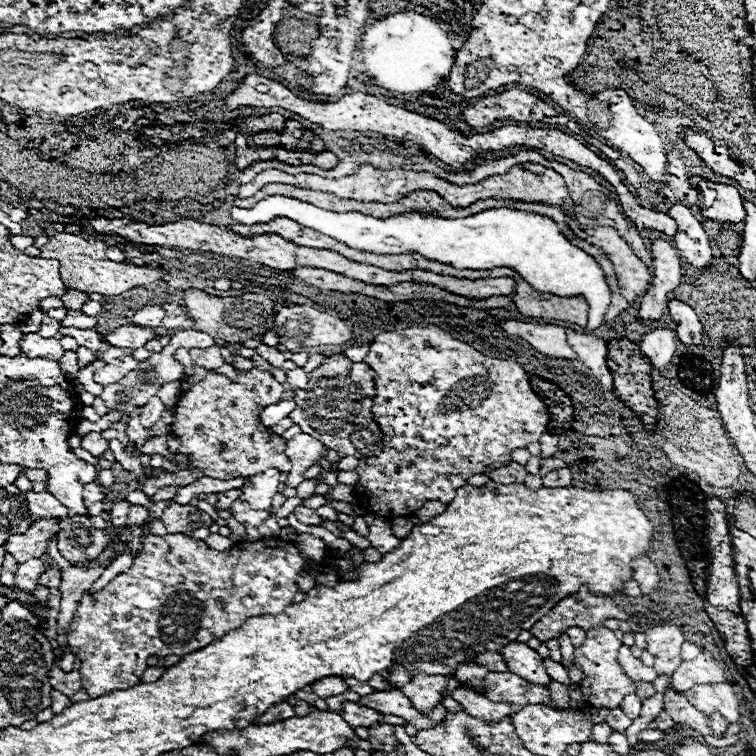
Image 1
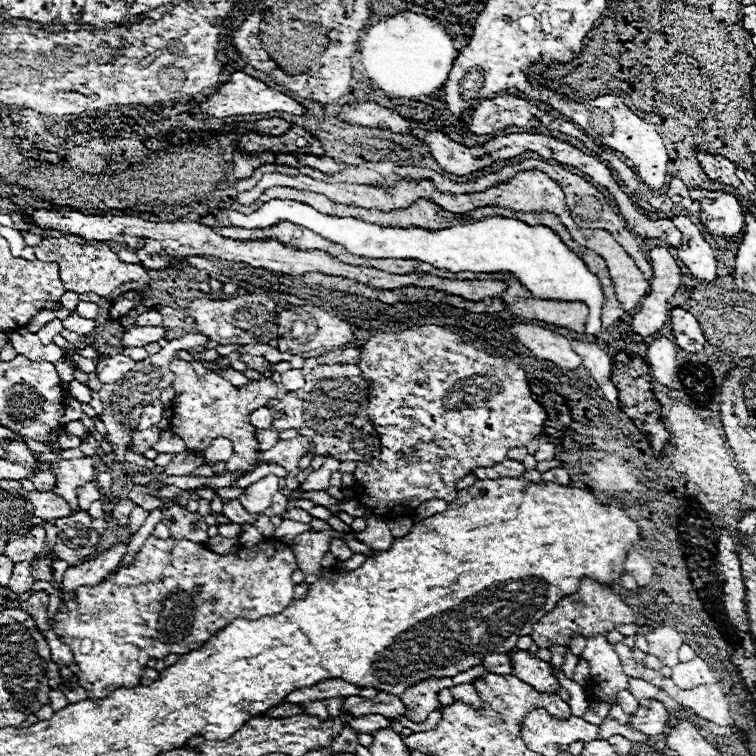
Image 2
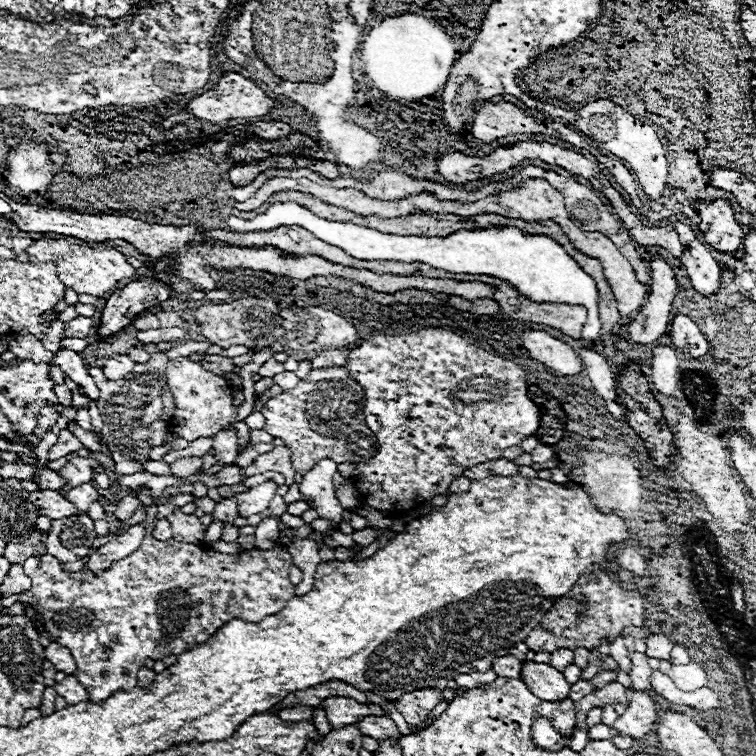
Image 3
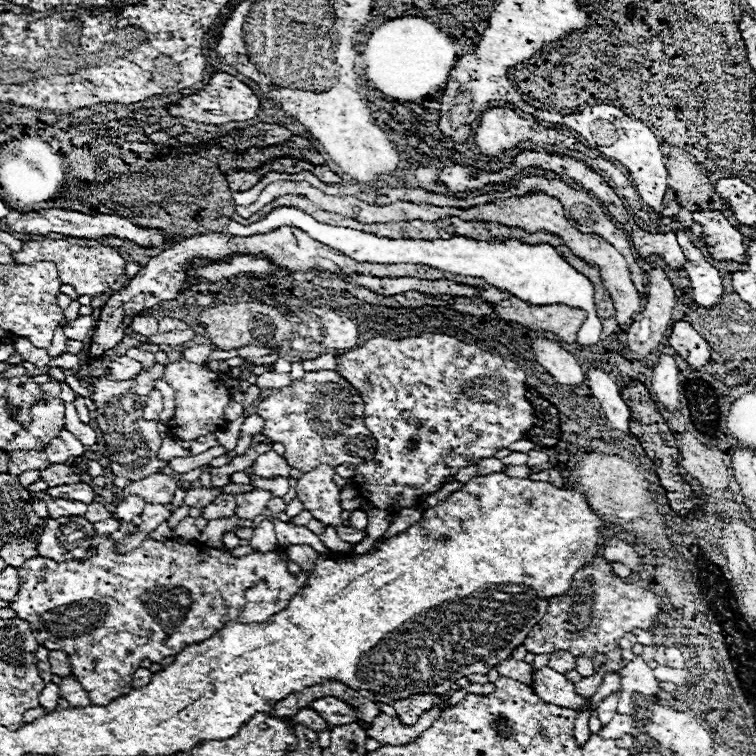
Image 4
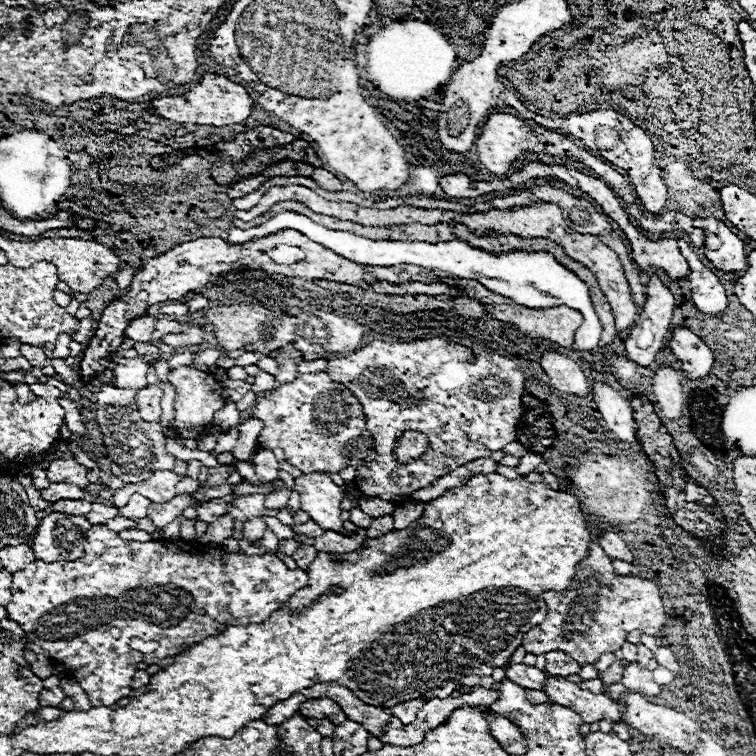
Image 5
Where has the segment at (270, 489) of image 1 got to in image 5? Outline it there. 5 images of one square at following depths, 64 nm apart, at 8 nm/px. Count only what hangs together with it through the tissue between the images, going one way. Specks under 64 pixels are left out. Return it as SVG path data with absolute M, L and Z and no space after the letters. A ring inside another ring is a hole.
M266 494L236 496L236 500L232 502L230 516L232 516L232 518L236 518L238 522L246 522L246 520L250 520L250 518L262 516L262 510L264 510L264 500L266 500Z

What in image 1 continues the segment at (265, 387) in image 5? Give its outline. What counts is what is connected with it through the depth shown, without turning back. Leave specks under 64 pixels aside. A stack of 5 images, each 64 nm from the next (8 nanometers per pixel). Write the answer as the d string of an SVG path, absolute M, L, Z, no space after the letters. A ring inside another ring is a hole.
M294 368L294 370L288 370L288 384L292 390L298 390L298 388L306 388L308 384L308 372L304 368Z

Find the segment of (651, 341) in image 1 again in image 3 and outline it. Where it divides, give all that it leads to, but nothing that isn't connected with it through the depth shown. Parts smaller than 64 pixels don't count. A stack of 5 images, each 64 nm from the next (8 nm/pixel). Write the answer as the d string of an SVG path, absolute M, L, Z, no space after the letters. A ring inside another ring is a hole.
M658 344L652 350L652 384L662 394L674 394L676 388L676 372L678 372L678 358L672 346Z

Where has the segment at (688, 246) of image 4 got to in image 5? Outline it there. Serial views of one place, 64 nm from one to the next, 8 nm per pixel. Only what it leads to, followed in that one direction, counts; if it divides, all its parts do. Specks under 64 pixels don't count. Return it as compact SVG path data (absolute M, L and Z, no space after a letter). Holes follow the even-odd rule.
M680 236L678 246L680 246L682 256L688 260L688 270L690 270L688 280L692 286L694 306L704 314L722 314L726 310L728 298L718 276L700 262L698 254L694 252L694 248L690 246L686 238Z

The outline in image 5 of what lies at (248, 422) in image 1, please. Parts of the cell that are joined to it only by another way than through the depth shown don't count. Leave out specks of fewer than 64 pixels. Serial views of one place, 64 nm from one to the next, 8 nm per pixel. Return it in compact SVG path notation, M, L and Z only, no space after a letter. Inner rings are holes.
M180 366L168 372L168 382L176 390L174 400L174 432L180 438L198 438L206 428L212 426L214 414L224 406L222 384L208 372L202 372L194 366Z

